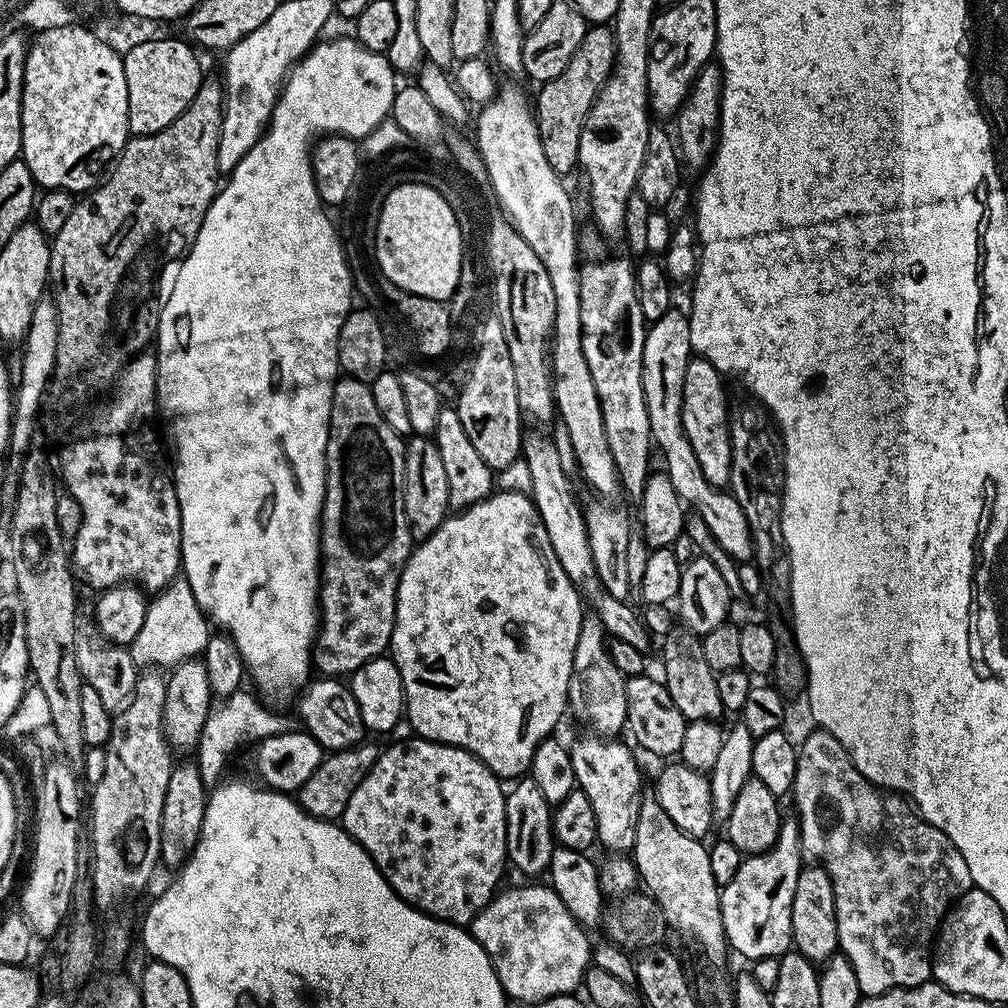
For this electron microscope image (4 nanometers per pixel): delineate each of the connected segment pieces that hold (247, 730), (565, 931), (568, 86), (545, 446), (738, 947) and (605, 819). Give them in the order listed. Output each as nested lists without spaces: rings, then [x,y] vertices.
[[[239,688],[236,692],[222,701],[215,703],[209,710],[206,723],[202,728],[196,751],[196,763],[205,787],[210,790],[221,781],[222,770],[226,764],[226,756],[232,753],[244,740],[254,738],[259,742],[267,737],[274,737],[280,733],[295,731],[298,726],[297,719],[292,715],[276,715],[264,708],[251,691],[244,692]]]
[[[549,885],[520,886],[503,892],[475,916],[470,931],[486,950],[505,995],[534,1006],[552,996],[577,991],[592,962],[587,931]]]
[[[608,26],[589,27],[586,38],[582,38],[582,46],[574,50],[574,58],[570,58],[566,70],[562,70],[558,78],[543,81],[539,85],[540,93],[534,96],[534,115],[540,131],[542,151],[546,153],[546,162],[550,162],[552,169],[562,178],[567,177],[571,168],[579,165],[582,126],[601,86],[608,80],[615,60],[616,38],[613,29]]]
[[[540,430],[525,431],[522,436],[522,464],[528,467],[528,480],[532,483],[530,495],[532,503],[540,512],[542,522],[546,526],[546,534],[550,534],[550,546],[554,546],[554,554],[558,554],[558,562],[562,562],[562,570],[570,578],[585,601],[596,607],[595,615],[604,625],[609,637],[630,642],[630,646],[638,646],[638,650],[647,653],[650,633],[645,628],[641,617],[632,610],[628,602],[610,595],[596,577],[596,567],[592,557],[592,547],[588,542],[588,523],[584,521],[585,509],[580,508],[576,496],[572,493],[570,473],[562,470],[562,461],[558,458],[558,450],[554,446],[551,435]]]
[[[785,819],[778,838],[770,850],[757,856],[744,856],[738,874],[723,885],[720,894],[722,926],[728,947],[733,953],[745,956],[748,962],[781,957],[793,947],[790,926],[790,902],[794,902],[794,885],[802,869],[800,825],[795,819]]]
[[[584,734],[581,740],[571,742],[570,751],[574,774],[579,788],[590,798],[596,819],[596,838],[599,847],[612,854],[631,853],[634,846],[634,830],[638,826],[638,810],[642,799],[640,792],[640,768],[632,752],[620,738],[605,738]]]

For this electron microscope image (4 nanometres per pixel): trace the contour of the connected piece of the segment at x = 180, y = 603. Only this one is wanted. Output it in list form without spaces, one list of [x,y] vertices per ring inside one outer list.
[[[177,578],[147,601],[142,630],[130,645],[132,660],[137,666],[147,666],[152,670],[171,670],[182,662],[203,657],[209,635],[210,621],[198,606],[190,582]]]

